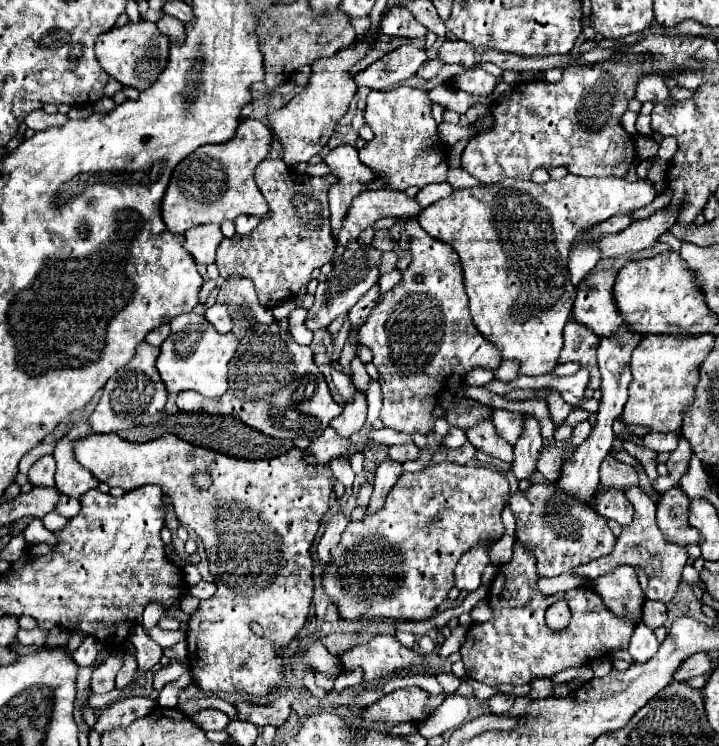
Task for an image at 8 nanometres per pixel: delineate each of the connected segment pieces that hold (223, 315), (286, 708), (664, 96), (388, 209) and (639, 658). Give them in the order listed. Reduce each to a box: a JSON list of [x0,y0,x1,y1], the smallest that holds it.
[[205,303,233,333],[235,689,298,727],[637,75,675,105],[337,191,421,245],[629,623,661,663]]

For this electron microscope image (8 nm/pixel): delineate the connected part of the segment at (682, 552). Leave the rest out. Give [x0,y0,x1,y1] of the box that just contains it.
[573,487,689,603]

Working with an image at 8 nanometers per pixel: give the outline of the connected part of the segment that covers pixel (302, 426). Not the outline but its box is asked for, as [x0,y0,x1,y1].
[177,323,341,439]

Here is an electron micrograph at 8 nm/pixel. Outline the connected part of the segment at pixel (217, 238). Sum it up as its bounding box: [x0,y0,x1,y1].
[185,225,223,265]

